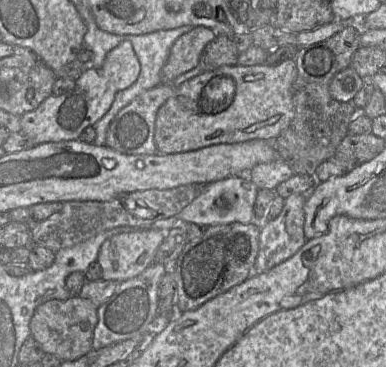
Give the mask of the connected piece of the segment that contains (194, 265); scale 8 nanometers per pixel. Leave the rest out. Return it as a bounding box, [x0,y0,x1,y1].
[169,221,260,311]

